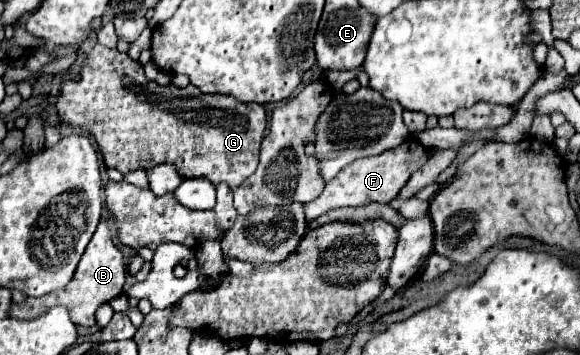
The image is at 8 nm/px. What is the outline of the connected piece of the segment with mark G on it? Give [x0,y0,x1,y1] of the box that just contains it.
[58,45,266,191]

